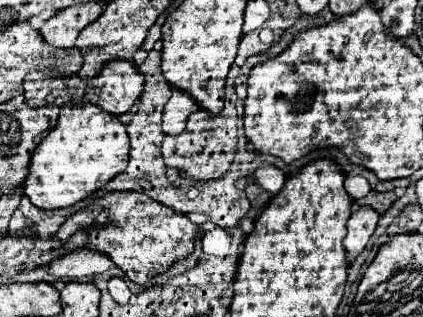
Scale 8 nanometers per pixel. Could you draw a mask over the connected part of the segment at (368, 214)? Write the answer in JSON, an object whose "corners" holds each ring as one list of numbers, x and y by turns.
{"corners":[[359,207,357,211,353,211,353,215,347,223,349,231,343,241,343,247,349,257,361,255,361,251,365,249,369,237,373,235,373,231,377,227,377,221,379,221,379,213,371,207]]}

